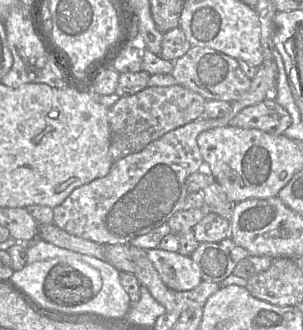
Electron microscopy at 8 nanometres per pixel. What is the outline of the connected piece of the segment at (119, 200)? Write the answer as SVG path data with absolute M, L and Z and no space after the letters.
M263 63L257 68L249 91L231 103L230 111L221 118L204 118L190 122L164 134L143 150L115 161L109 173L74 189L58 206L53 208L54 224L66 232L102 245L128 244L138 236L166 223L182 209L188 195L186 179L203 170L197 137L206 130L224 127L244 108L268 98L276 84L276 63Z

